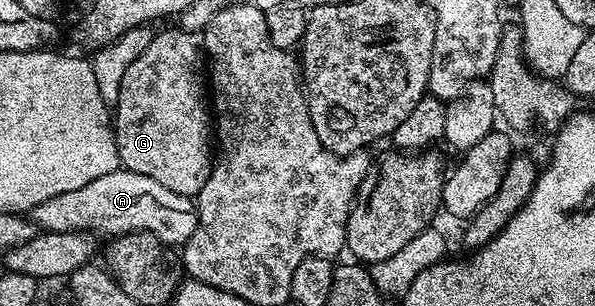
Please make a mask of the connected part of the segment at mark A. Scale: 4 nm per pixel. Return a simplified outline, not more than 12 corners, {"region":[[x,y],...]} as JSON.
{"region":[[120,168],[37,204],[40,231],[152,234],[179,248],[193,222],[165,184]]}

